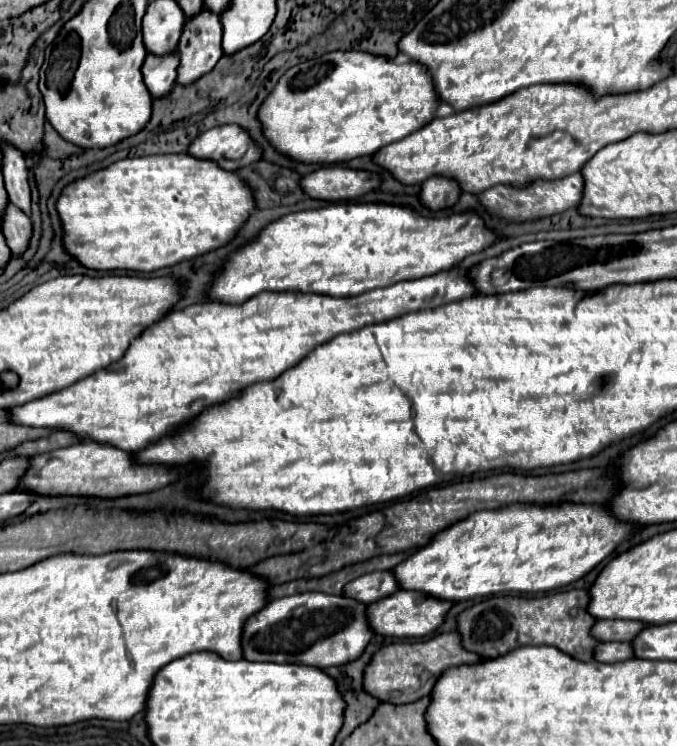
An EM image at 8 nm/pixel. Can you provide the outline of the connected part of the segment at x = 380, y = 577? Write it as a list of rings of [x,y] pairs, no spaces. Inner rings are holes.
[[[391,570],[359,576],[357,580],[349,582],[345,586],[347,596],[353,596],[355,600],[361,600],[365,604],[379,602],[379,600],[395,594],[395,590],[401,590],[401,588],[399,588],[399,582]]]

